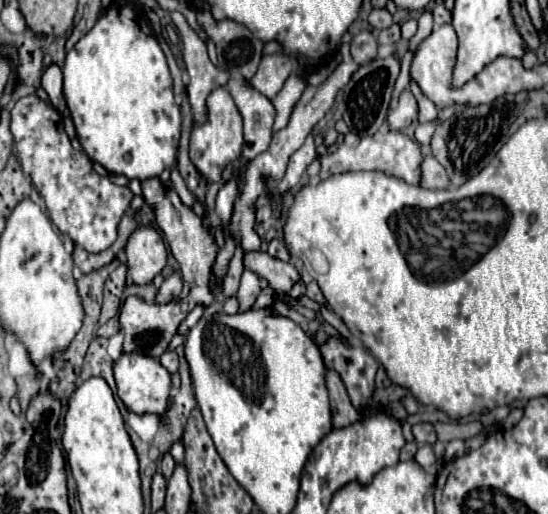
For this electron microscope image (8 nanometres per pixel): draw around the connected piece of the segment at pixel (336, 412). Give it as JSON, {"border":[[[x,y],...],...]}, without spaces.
{"border":[[[327,371],[327,389],[329,389],[329,399],[331,399],[331,413],[333,413],[335,429],[349,427],[363,417],[363,413],[357,407],[353,407],[353,403],[349,401],[349,395],[337,371]]]}

